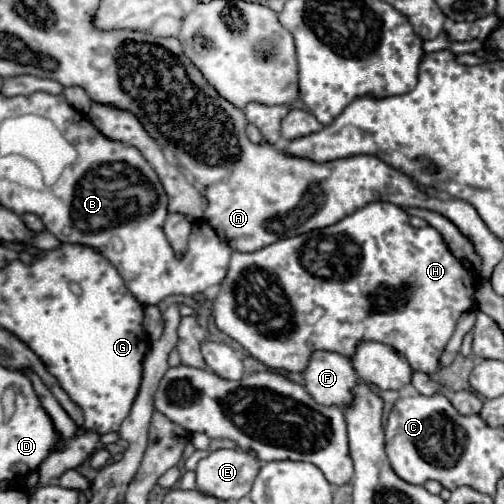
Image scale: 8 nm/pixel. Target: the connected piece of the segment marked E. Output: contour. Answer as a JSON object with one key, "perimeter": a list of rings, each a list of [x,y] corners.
{"perimeter":[[[219,448],[199,462],[195,470],[197,490],[211,494],[215,498],[227,500],[227,502],[237,502],[251,492],[251,486],[253,486],[255,476],[259,474],[259,468],[261,468],[261,462],[257,460],[255,452],[243,452],[239,448]]]}

